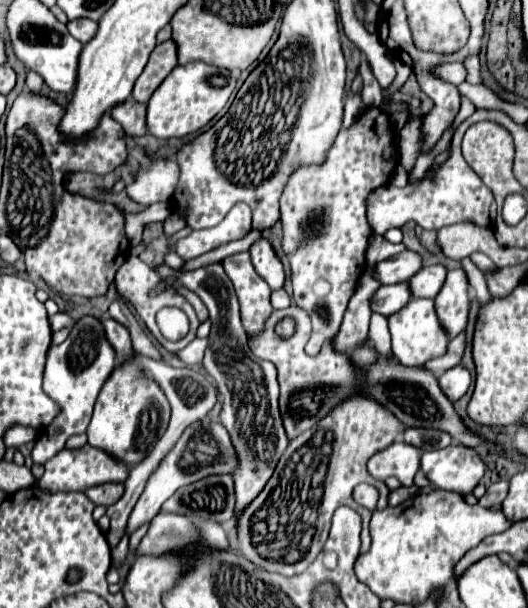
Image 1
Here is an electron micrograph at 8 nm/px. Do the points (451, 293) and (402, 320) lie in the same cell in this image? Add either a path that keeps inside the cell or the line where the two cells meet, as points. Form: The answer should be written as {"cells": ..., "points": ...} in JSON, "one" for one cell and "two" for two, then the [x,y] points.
{"cells":"two","points":[[434,299],[438,320],[441,322],[441,325],[444,326],[444,328],[446,328],[451,339]]}

